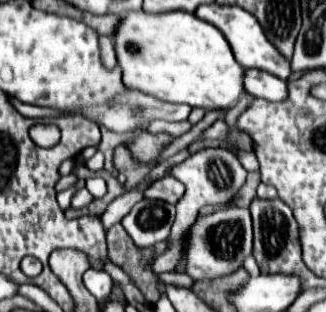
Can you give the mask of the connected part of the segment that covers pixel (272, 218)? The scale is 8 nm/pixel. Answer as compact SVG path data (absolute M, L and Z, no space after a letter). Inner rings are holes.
M259 197L251 201L249 209L251 209L253 233L255 233L253 257L259 269L263 273L293 273L301 277L303 285L307 285L307 265L301 259L299 231L291 209L281 199L259 199Z

